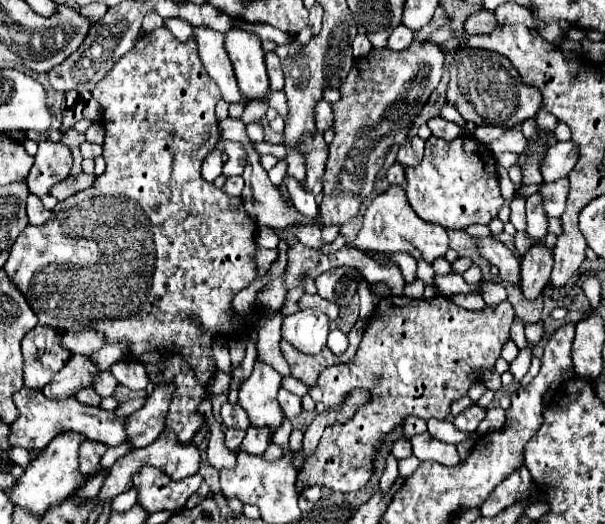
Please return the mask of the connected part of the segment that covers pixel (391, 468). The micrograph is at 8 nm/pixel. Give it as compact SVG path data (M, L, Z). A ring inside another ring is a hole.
M389 453L385 459L385 471L381 475L381 491L389 491L397 479L397 459Z

